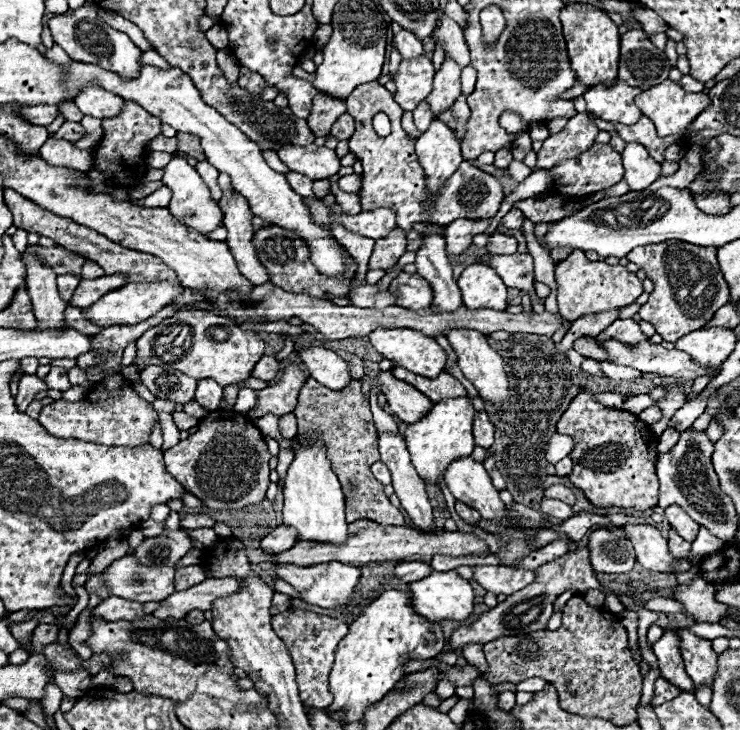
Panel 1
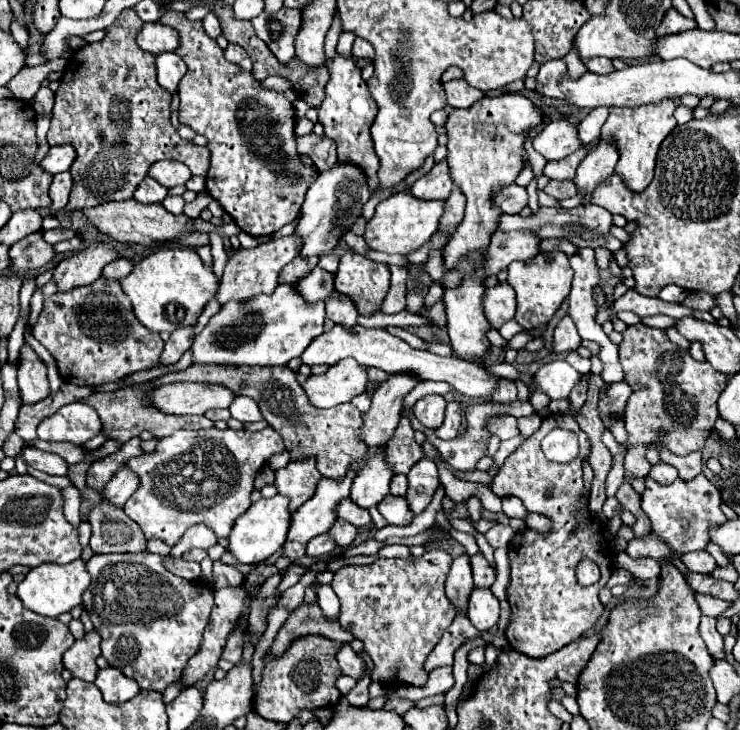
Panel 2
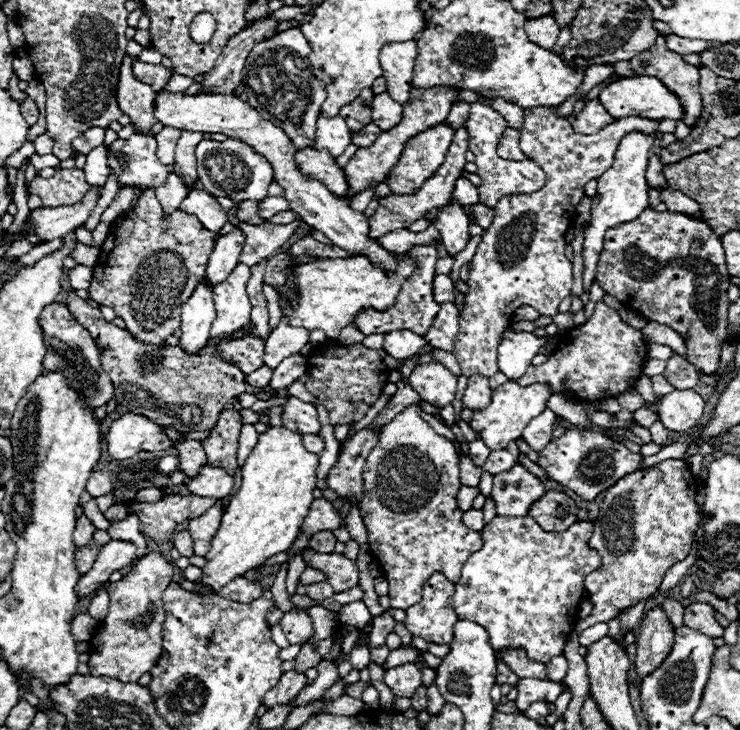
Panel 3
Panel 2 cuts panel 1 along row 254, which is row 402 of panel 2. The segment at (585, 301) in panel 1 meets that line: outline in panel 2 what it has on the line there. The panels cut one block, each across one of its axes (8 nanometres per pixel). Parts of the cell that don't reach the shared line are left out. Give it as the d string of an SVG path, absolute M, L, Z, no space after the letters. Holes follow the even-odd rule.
M582 374L582 376L584 380L580 380L580 388L572 388L572 396L568 396L570 412L552 414L552 418L558 422L558 428L572 430L580 436L580 456L570 464L544 462L544 454L540 448L540 438L544 438L544 428L538 428L508 458L508 462L502 464L492 484L494 494L498 494L500 498L516 496L530 512L538 512L552 520L552 528L548 534L540 534L532 528L524 528L512 538L512 544L508 544L508 556L512 566L508 602L512 614L510 614L510 624L506 628L506 638L516 652L526 654L530 658L544 658L564 648L566 644L578 640L586 630L590 630L596 624L596 620L604 612L604 606L598 600L598 590L606 586L612 574L610 568L612 546L610 546L606 524L602 524L602 520L598 518L586 518L584 522L578 522L576 518L576 514L584 510L582 500L590 496L582 478L582 464L590 452L590 444L588 444L588 436L578 428L574 418L574 414L578 414L580 408L584 406L586 392L590 388L588 384L590 374ZM574 528L578 528L576 536L570 536ZM582 558L590 558L600 566L602 576L592 586L580 586L576 582L576 564Z

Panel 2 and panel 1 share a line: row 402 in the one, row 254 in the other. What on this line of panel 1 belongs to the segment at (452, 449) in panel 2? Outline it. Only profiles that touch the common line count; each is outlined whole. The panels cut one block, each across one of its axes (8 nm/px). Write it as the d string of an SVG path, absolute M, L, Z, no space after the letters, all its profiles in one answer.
M516 252L514 256L490 256L490 254L482 254L480 262L490 264L490 268L496 270L496 274L504 280L506 286L510 288L518 288L518 290L526 290L532 296L534 304L540 304L538 296L534 294L534 266L532 266L532 256L520 254Z

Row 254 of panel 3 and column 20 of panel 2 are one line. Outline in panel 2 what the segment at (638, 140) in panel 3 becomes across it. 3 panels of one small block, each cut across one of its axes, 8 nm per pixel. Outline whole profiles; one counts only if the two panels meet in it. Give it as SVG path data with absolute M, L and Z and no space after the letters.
M82 558L68 562L68 564L40 564L38 568L30 570L26 574L24 582L18 584L16 596L32 612L56 618L62 612L70 612L74 606L82 604L82 594L86 592L88 584L90 584L90 576L86 570L86 562Z

